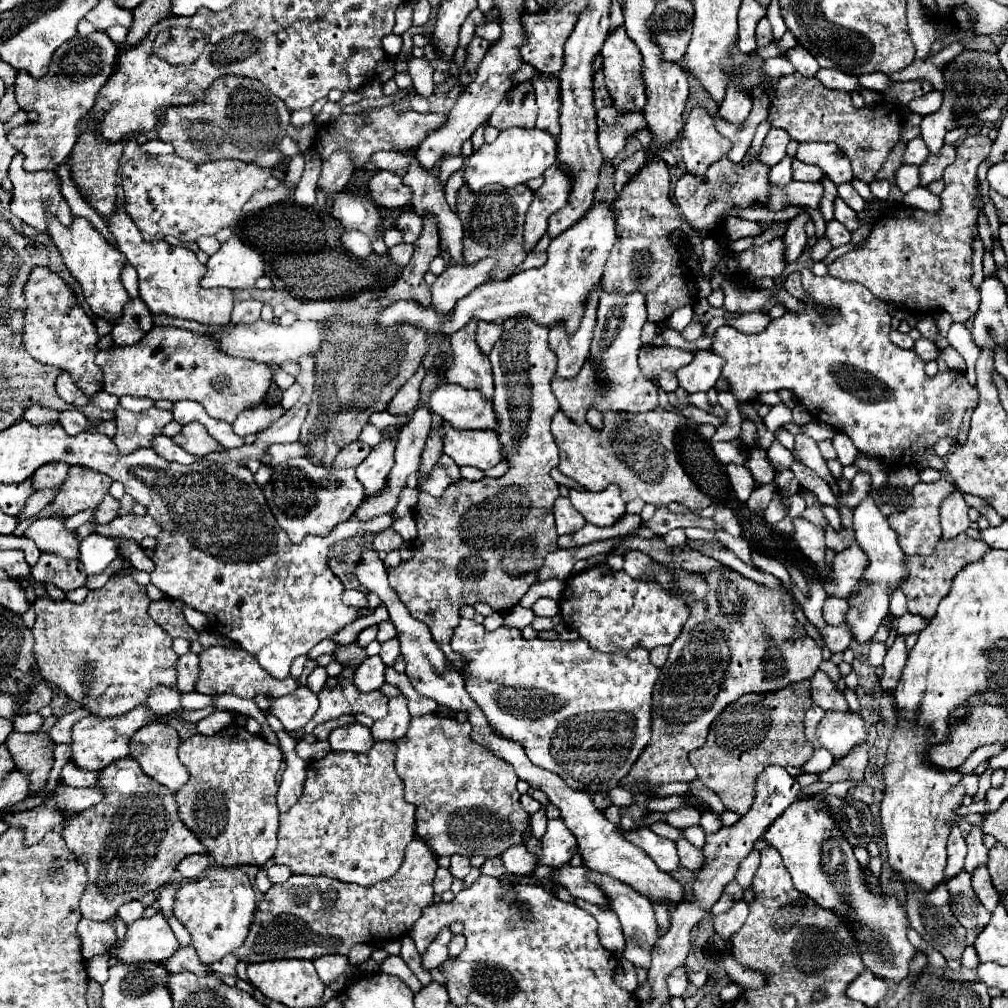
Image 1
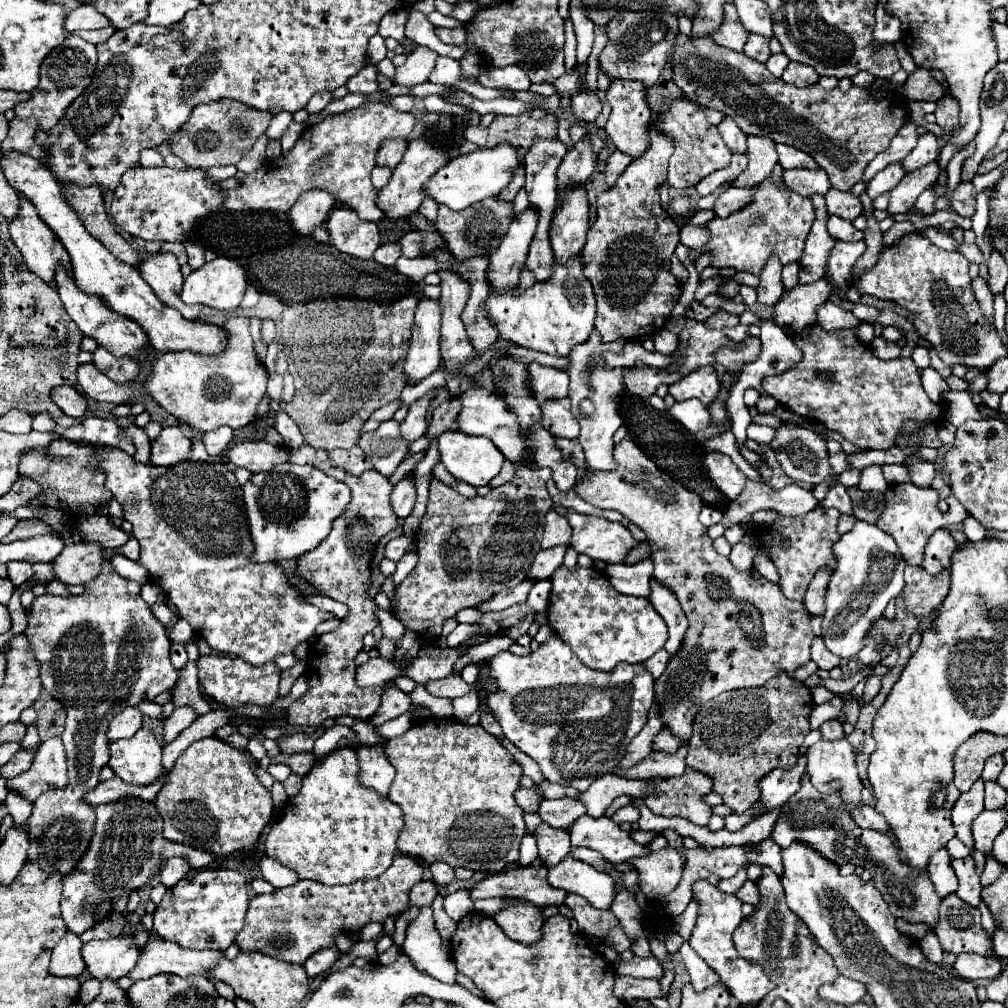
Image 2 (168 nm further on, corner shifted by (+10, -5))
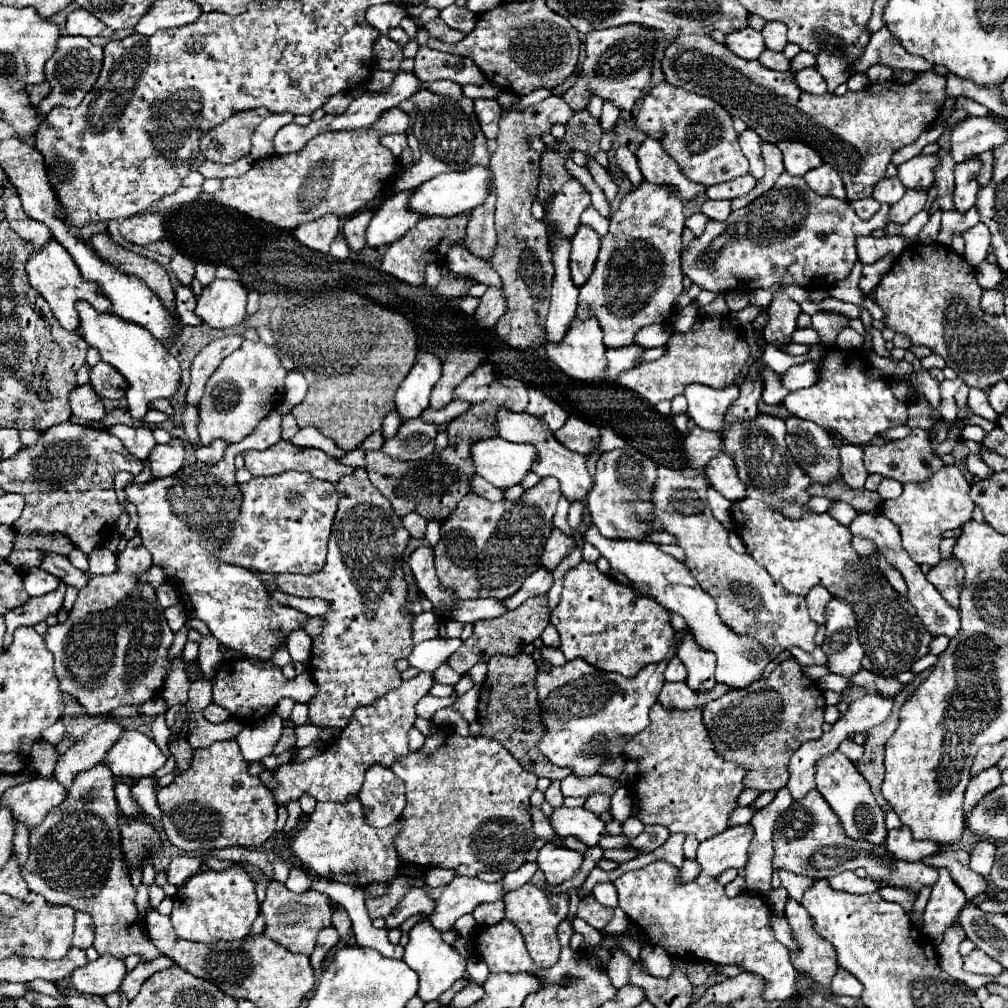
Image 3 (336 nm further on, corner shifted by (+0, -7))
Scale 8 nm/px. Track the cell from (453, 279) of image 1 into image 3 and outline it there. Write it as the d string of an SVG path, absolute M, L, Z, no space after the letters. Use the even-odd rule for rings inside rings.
M419 352L409 374L395 394L395 406L401 420L417 418L429 406L429 394L441 376L443 362L429 352Z

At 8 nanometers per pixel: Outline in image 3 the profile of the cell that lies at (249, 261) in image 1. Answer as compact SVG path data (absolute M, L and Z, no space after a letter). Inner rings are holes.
M213 280L213 284L203 286L201 296L197 300L195 314L199 314L199 318L213 328L229 328L229 326L239 324L245 318L245 314L247 314L245 306L247 306L247 290L241 282L237 282L237 280Z

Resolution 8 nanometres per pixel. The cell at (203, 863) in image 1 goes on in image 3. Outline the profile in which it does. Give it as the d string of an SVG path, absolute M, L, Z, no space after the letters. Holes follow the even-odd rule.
M195 856L173 858L169 868L167 868L169 884L175 884L175 886L185 884L185 880L189 880L193 874L197 874L201 870L201 866L203 866L203 860L195 858Z

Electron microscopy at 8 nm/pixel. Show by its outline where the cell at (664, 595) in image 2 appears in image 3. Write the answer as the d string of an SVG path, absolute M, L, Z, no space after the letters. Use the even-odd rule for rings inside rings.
M683 630L683 636L677 638L677 656L687 668L687 684L693 690L709 690L715 686L715 656L703 652L699 644L691 640L691 632Z

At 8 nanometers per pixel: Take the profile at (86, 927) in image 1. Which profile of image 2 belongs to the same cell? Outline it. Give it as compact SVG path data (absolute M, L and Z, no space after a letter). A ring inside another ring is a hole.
M65 934L65 938L55 946L53 956L51 956L51 974L53 976L79 976L85 966L81 962L81 946L83 942L75 934Z

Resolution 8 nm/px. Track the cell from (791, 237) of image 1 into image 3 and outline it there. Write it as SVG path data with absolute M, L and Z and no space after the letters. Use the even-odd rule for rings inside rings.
M781 284L773 292L773 302L767 308L769 310L769 322L767 322L765 330L763 330L765 340L775 344L775 346L781 346L781 344L791 340L791 332L797 328L795 326L797 314L801 312L799 304L787 296L785 288L787 286Z

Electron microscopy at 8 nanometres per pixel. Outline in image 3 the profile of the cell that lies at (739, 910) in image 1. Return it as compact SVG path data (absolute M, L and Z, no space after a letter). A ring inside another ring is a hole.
M735 826L727 828L721 834L715 834L711 840L705 840L699 844L697 852L697 862L701 864L701 874L689 882L689 884L677 884L677 868L673 868L667 862L653 862L645 868L631 870L621 874L613 884L619 894L619 908L633 918L641 928L645 928L649 940L653 944L659 944L669 956L679 956L679 958L709 958L715 964L733 964L743 968L749 974L757 974L763 978L765 988L763 988L763 1000L775 1002L775 1000L787 1000L795 992L795 968L789 962L789 950L775 940L773 932L769 930L769 916L771 910L765 904L763 896L757 892L745 892L735 898L729 898L715 880L725 868L741 868L747 862L749 856L749 842L753 838L751 828L745 826Z

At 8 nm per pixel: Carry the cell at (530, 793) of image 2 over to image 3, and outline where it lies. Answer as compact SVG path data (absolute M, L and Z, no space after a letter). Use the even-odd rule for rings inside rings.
M551 782L551 786L549 786L547 792L545 792L545 800L547 800L553 808L563 806L563 796L561 796L561 790L559 790L559 782Z

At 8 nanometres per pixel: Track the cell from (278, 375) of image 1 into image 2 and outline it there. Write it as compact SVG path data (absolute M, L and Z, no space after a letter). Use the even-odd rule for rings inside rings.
M283 410L275 416L275 428L277 428L277 432L283 436L285 446L289 446L289 448L305 446L305 438L303 438L303 434L299 432L297 424L295 424Z

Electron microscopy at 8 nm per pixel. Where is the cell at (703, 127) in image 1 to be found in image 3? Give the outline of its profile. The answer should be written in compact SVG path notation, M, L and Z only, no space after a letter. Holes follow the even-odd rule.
M661 82L643 96L643 104L635 120L641 132L663 144L689 180L703 184L705 188L749 172L749 164L739 148L729 112L707 96L691 94L683 88L671 86L669 82Z

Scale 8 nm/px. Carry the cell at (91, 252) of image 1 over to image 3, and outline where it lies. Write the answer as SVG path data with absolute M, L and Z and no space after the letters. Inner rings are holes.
M83 300L77 304L77 312L79 312L79 324L81 324L83 338L101 352L103 362L109 362L127 378L129 390L125 398L129 402L129 412L135 420L145 418L145 414L149 412L147 404L151 400L171 398L175 394L179 380L181 380L179 362L145 328L137 324L127 324L127 320L119 320L119 316L113 316L113 314L95 312L95 308L91 308L91 304Z

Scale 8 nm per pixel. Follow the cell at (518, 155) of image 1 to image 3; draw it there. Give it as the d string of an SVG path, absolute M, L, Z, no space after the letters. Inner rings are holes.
M471 166L467 172L449 172L439 174L427 182L423 182L411 196L409 208L423 216L457 216L463 212L471 212L473 208L481 206L491 192L493 176L491 170L485 166Z

